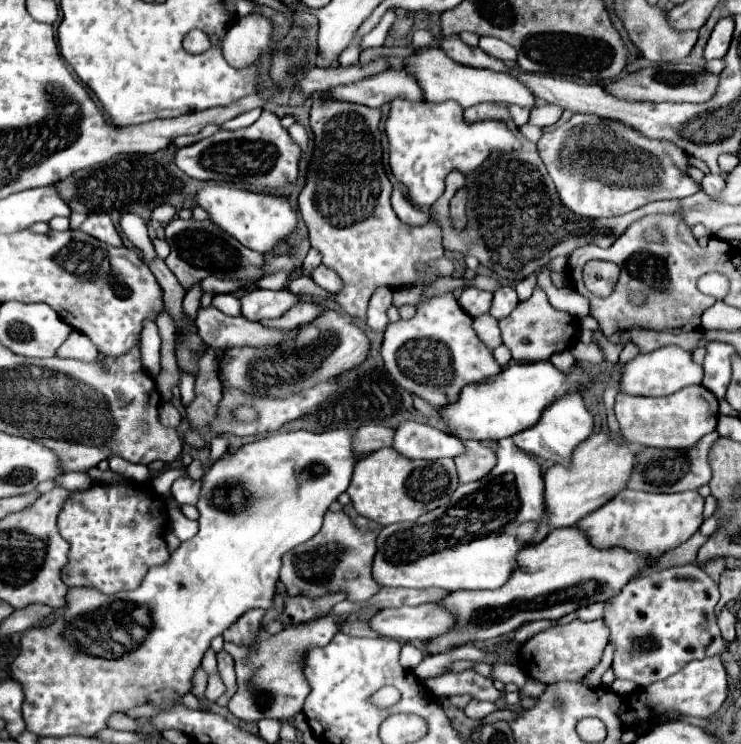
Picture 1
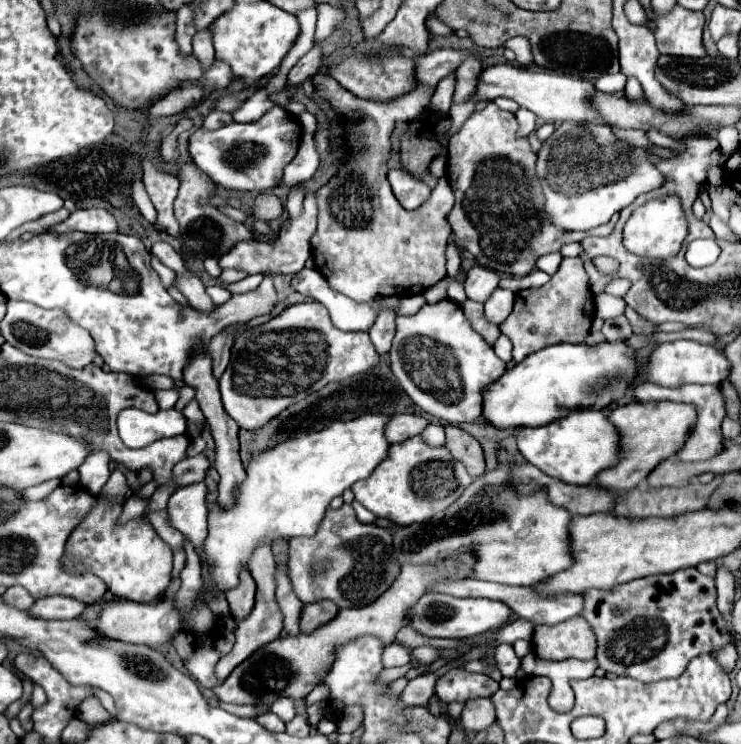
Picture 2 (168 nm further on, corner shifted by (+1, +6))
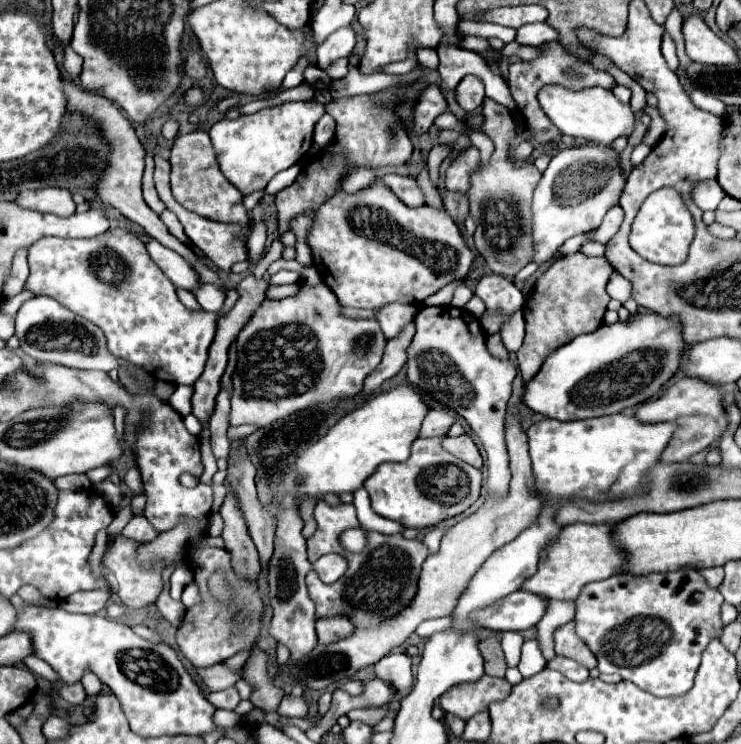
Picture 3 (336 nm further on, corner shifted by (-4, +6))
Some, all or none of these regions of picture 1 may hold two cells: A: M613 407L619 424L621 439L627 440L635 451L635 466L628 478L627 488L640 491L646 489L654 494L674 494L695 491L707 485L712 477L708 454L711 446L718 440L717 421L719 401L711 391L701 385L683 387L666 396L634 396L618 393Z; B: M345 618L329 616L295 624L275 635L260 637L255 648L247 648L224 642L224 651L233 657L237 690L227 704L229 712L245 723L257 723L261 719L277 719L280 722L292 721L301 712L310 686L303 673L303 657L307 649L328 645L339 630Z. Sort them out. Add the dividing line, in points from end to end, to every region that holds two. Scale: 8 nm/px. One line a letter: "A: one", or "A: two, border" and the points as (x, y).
A: two, border (714, 430), (707, 432), (694, 445), (684, 449), (653, 446), (637, 447)
B: one

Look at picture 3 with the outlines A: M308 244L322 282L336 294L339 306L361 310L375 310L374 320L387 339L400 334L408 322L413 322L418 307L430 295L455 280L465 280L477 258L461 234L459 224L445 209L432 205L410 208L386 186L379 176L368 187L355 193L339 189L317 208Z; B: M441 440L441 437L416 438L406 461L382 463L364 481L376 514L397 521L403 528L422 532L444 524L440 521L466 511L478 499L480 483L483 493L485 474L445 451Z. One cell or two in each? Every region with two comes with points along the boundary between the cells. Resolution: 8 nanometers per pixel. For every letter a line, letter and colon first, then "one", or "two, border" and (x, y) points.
A: two, border (417, 307), (409, 302), (393, 300), (375, 310)
B: one

